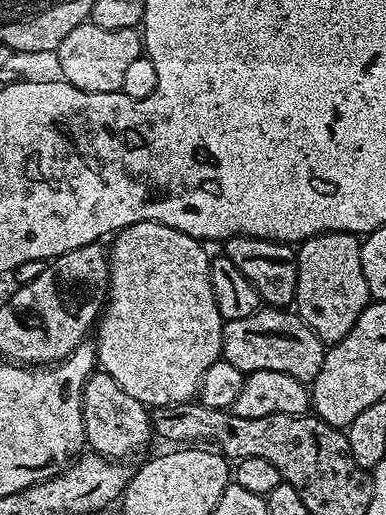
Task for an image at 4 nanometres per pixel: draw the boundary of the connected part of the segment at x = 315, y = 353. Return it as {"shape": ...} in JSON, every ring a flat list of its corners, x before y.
{"shape":[[260,307,249,318,237,318,223,325,223,355,244,374,257,370,281,370,293,378,310,382,321,370,325,345,319,335,294,311,287,308]]}

